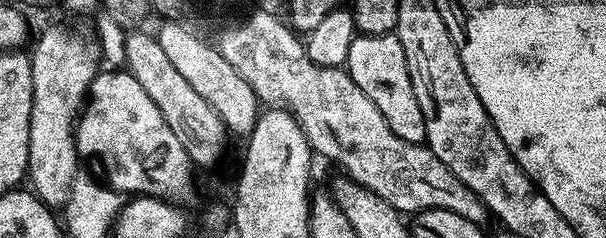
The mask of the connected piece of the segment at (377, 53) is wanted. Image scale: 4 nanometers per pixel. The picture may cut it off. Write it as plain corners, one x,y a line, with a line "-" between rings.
394,34
385,36
356,35
349,46
345,70
373,98
373,106
381,110
381,118
389,122
389,130
397,134
397,138
405,138
405,142
424,143
427,139
425,118
421,114
421,106
417,102
417,94
413,90
413,82
409,78
409,70
405,62
405,50
401,50
401,42

